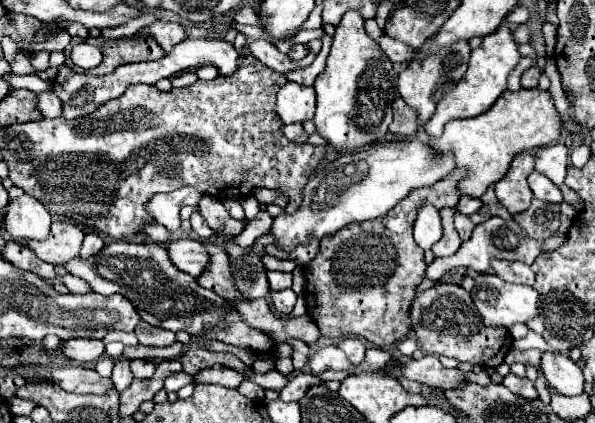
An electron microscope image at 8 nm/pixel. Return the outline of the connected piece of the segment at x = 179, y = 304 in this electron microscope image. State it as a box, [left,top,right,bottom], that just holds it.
[65,241,233,337]

